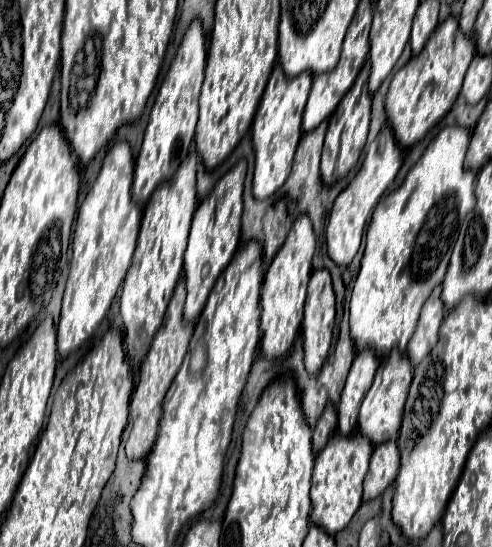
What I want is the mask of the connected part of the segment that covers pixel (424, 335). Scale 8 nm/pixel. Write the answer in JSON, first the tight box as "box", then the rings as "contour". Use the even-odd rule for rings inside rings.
{"box":[407,286,445,366],"contour":[[[437,286],[437,288],[433,290],[433,294],[427,298],[427,302],[423,304],[417,330],[415,330],[415,334],[411,336],[411,340],[409,340],[407,354],[409,354],[409,360],[413,362],[413,366],[419,366],[419,362],[421,362],[421,360],[433,350],[433,346],[437,344],[439,326],[441,326],[443,316],[445,316],[445,308],[443,308],[443,302],[441,302],[439,294],[441,294],[441,286]]]}

